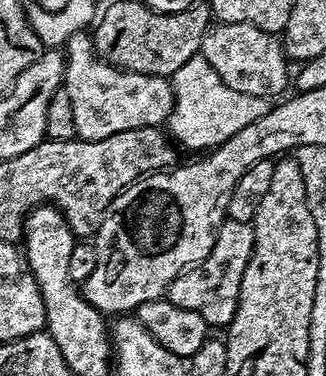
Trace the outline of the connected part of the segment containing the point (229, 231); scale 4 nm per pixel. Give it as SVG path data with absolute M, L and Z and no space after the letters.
M225 218L216 228L216 240L208 256L196 266L189 267L168 286L167 299L178 305L178 309L190 309L190 313L198 313L198 317L202 317L209 328L227 328L236 312L242 273L246 273L246 261L250 261L253 249L252 224Z

